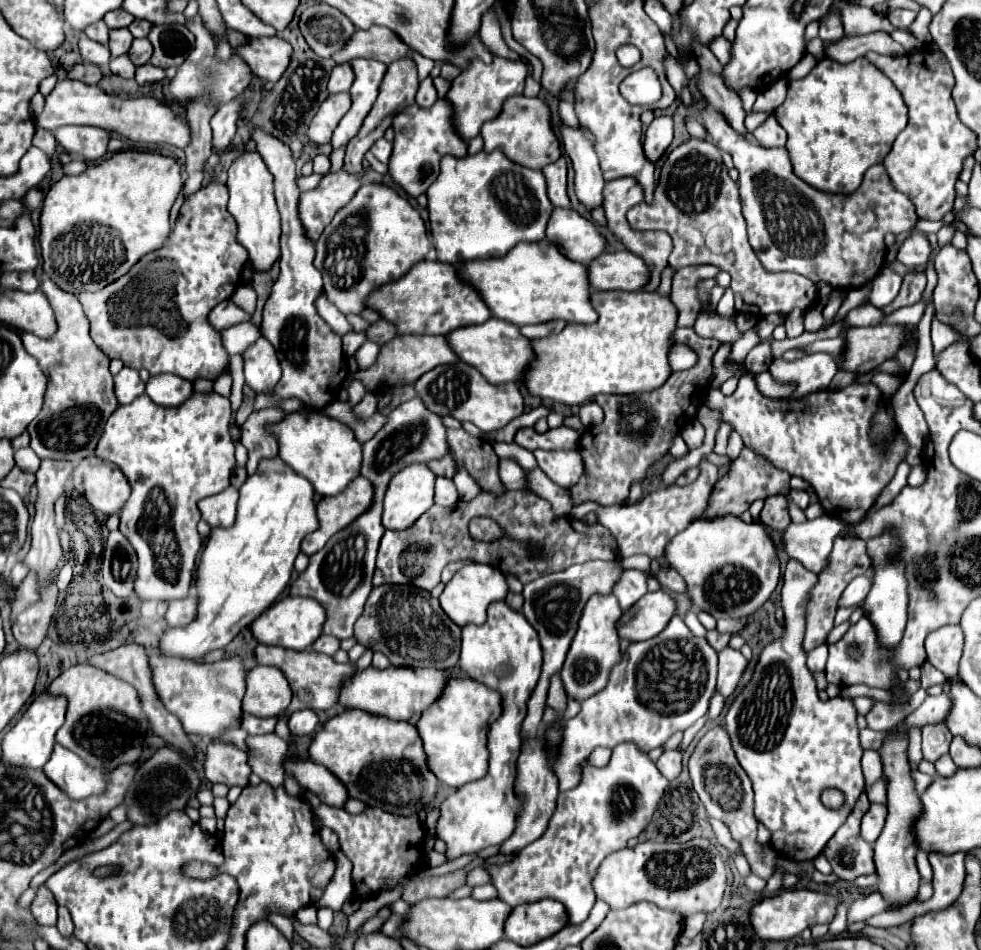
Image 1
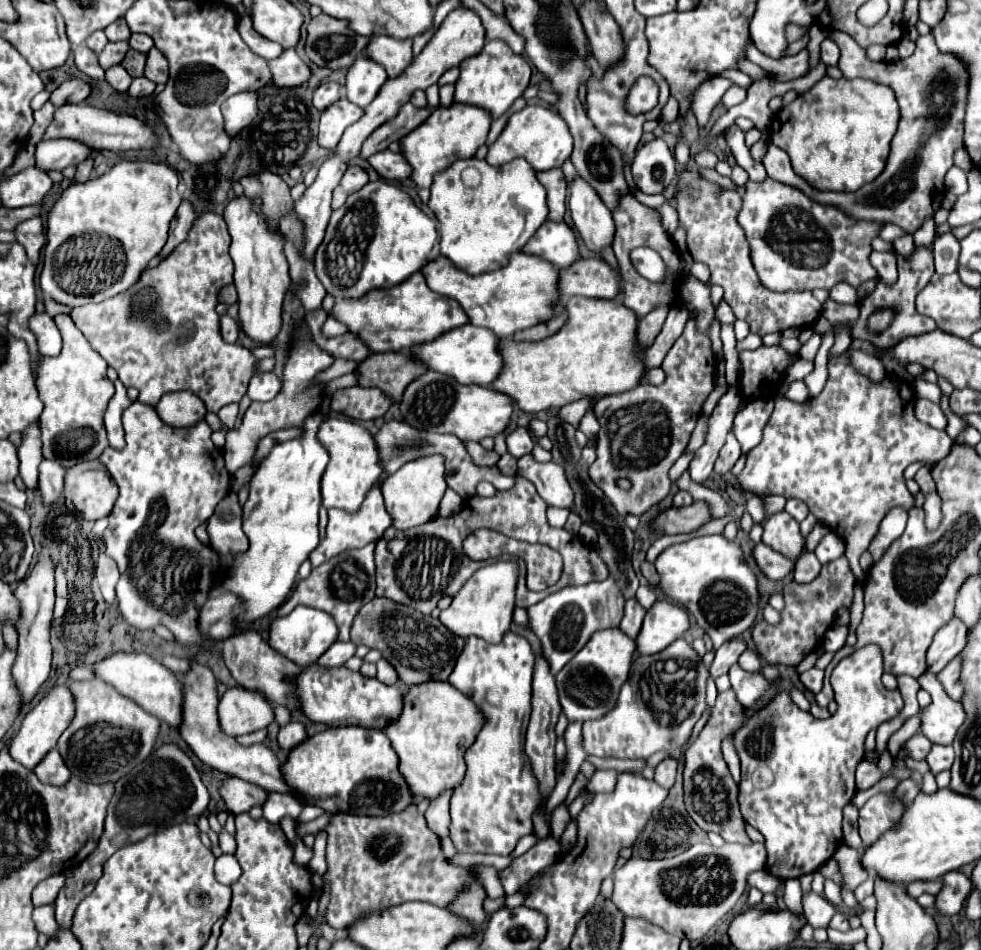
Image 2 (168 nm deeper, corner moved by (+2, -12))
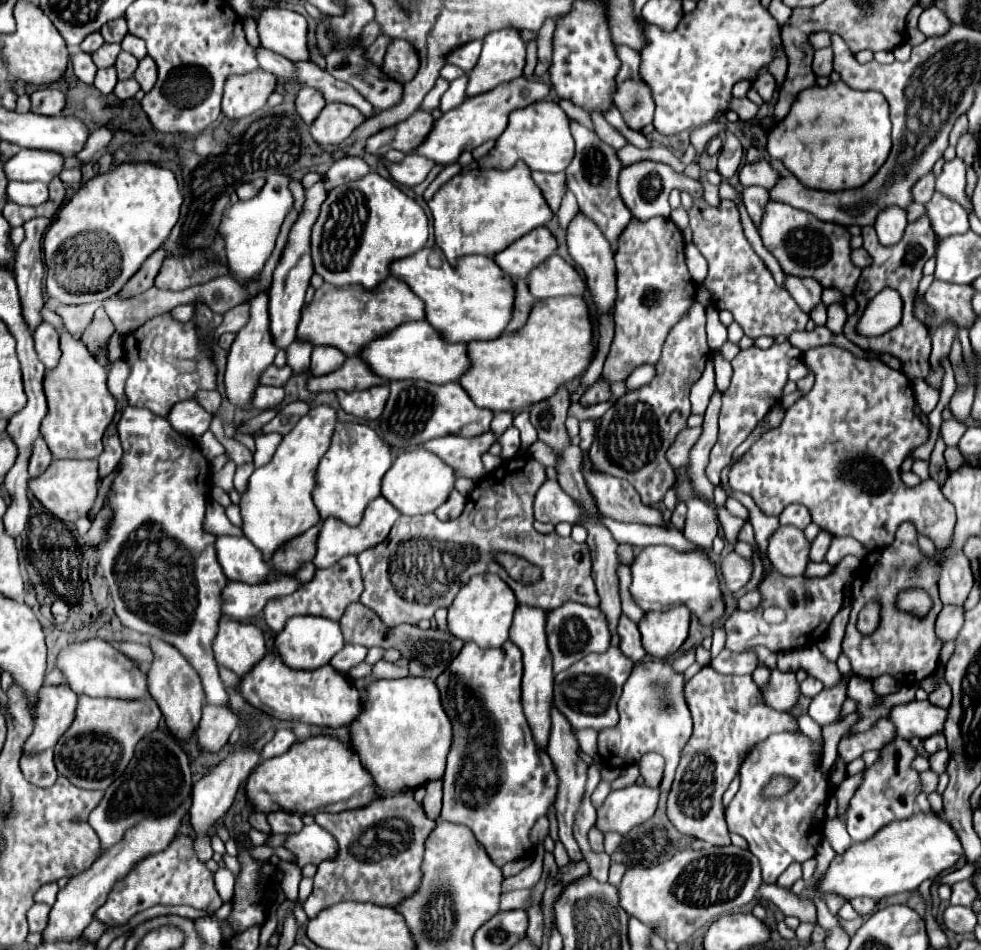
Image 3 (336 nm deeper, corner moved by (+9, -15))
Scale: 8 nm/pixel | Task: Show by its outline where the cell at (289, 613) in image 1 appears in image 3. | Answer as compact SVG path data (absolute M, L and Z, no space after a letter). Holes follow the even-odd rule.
M295 615L293 619L287 619L283 631L275 637L275 649L283 663L291 669L315 669L327 665L329 659L343 649L343 645L345 641L339 631L339 623L315 615Z

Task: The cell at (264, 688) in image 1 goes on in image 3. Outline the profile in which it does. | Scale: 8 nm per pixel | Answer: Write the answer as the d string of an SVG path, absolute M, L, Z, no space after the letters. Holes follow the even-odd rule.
M205 705L203 717L197 727L197 743L209 751L217 753L227 741L233 729L239 725L239 713L227 705Z

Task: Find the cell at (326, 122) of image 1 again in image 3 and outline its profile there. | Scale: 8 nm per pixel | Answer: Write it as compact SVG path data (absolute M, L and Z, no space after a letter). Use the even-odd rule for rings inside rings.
M327 103L319 117L311 123L311 135L321 145L341 145L365 117L359 109L345 103Z

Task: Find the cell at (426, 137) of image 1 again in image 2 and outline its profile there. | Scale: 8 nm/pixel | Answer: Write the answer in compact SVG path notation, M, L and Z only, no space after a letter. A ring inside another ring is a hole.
M454 102L448 108L444 106L434 108L424 124L420 124L414 132L410 132L406 138L400 140L402 154L414 168L412 180L418 184L418 188L430 188L434 174L444 172L450 164L454 164L454 160L472 158L476 150L486 142L490 124L492 124L492 116L480 106Z

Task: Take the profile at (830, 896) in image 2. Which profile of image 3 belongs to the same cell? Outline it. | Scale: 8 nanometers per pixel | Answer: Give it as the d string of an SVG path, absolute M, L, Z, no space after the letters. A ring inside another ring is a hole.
M845 817L829 819L829 821L825 823L823 835L825 835L825 841L831 843L831 847L833 847L835 853L845 853L847 847L851 845L851 837L849 837L849 833L847 833Z

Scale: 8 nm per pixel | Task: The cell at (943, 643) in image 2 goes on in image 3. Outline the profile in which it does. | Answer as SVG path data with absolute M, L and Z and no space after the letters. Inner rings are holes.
M943 607L937 623L935 623L935 633L937 637L947 643L959 635L963 627L963 609L961 607Z

